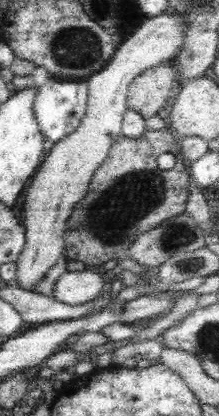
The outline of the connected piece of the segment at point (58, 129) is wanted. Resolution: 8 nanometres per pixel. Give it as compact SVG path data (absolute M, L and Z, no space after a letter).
M51 78L43 86L37 88L35 98L33 98L33 116L37 120L39 132L45 140L51 140L55 144L63 142L63 138L69 138L79 130L81 122L87 116L87 106L91 98L91 82L87 78L83 80L61 80L61 78Z

